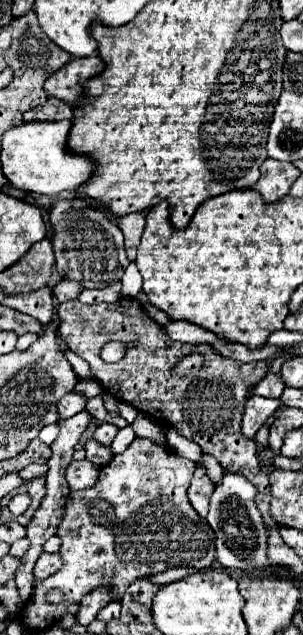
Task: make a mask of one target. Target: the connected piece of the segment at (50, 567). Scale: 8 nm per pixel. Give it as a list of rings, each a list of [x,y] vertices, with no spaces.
[[[42,553],[36,561],[36,567],[34,567],[34,575],[36,575],[36,581],[38,579],[44,579],[52,573],[56,573],[60,567],[62,567],[62,557],[60,553]]]

